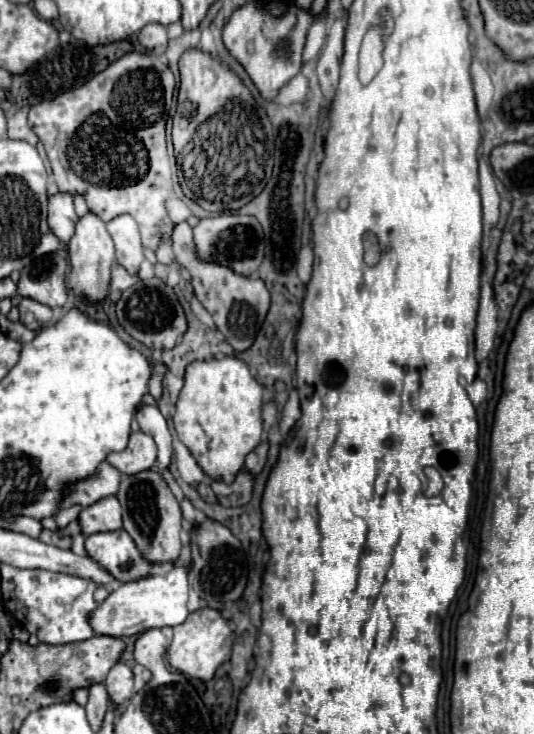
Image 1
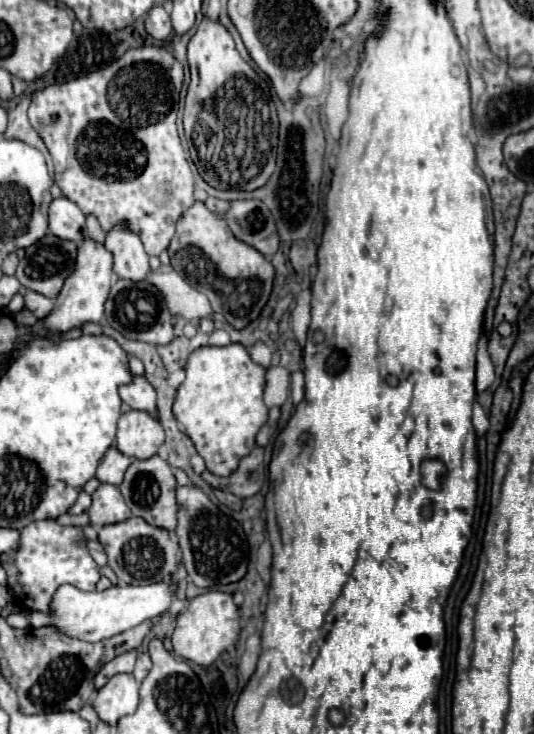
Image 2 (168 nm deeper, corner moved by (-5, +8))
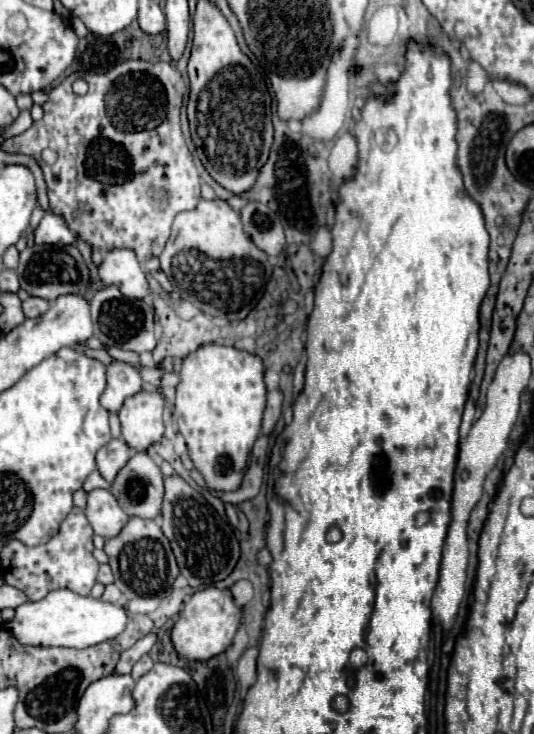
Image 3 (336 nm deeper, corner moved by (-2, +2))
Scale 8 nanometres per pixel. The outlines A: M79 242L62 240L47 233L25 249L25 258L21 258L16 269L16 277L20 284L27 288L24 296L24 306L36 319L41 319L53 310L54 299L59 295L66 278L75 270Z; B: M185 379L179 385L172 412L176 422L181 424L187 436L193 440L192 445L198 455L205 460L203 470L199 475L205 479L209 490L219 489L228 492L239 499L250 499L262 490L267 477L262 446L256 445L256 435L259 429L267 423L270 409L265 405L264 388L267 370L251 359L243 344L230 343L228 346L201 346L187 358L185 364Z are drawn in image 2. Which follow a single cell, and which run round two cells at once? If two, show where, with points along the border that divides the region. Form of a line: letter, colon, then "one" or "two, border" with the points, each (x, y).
A: two, border (28, 291), (38, 291), (53, 299)
B: two, border (255, 444), (249, 453), (238, 463), (234, 471), (228, 475), (221, 476), (204, 469)

